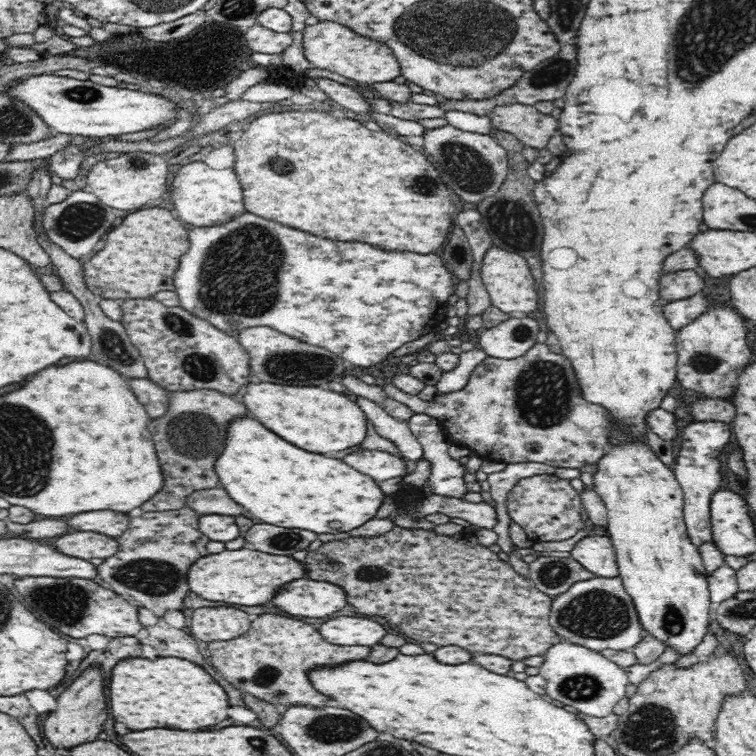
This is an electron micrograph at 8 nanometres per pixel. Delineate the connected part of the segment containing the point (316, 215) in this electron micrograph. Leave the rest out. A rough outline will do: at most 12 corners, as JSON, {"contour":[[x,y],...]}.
{"contour":[[319,110],[232,148],[248,212],[430,254],[452,226],[424,151]]}

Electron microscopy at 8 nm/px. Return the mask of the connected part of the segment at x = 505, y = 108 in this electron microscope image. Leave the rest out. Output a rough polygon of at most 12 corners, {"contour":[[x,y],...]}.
{"contour":[[519,103],[486,115],[492,131],[544,149],[559,128],[551,115]]}

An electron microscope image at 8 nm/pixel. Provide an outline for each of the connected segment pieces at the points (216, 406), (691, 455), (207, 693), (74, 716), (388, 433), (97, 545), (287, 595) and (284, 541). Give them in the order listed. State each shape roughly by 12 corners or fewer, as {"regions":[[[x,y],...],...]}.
{"regions":[[[170,393],[150,420],[164,486],[139,511],[182,510],[216,488],[215,462],[244,403]],[[689,423],[674,474],[696,548],[711,542],[731,424]],[[130,657],[108,680],[130,730],[202,730],[228,696],[189,660]],[[86,670],[57,698],[42,732],[62,754],[98,738],[106,682]],[[354,397],[373,428],[404,460],[420,461],[422,445],[409,423]],[[73,530],[52,547],[88,561],[114,556],[118,541],[96,532]],[[304,578],[270,601],[297,619],[347,608],[340,586]],[[254,524],[241,536],[247,549],[292,556],[318,538],[310,530]]]}

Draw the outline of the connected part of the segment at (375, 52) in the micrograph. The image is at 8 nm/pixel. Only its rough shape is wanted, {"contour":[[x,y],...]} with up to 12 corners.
{"contour":[[332,21],[303,29],[311,66],[356,83],[401,75],[392,50]]}

